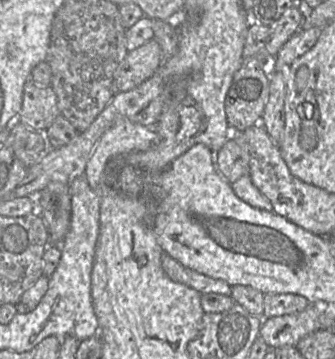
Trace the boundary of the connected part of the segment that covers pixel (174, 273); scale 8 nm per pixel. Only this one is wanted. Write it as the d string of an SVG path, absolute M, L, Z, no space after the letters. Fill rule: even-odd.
M168 254L162 256L161 265L164 272L171 280L187 285L201 294L217 293L226 296L231 295L232 287L225 281L208 277L184 267Z

